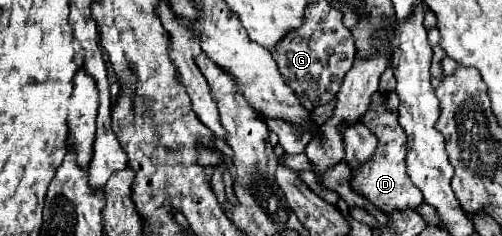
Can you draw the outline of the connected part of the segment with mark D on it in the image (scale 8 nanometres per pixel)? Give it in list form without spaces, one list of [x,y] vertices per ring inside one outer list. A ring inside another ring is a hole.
[[[378,91],[372,97],[372,107],[368,109],[368,115],[364,115],[362,123],[366,127],[370,127],[374,131],[374,135],[378,137],[378,149],[376,155],[364,165],[360,167],[360,171],[356,171],[356,175],[352,177],[352,187],[364,195],[372,205],[378,205],[384,211],[402,211],[402,209],[416,209],[416,205],[422,203],[420,199],[420,191],[416,191],[416,187],[412,187],[412,181],[408,179],[406,173],[406,135],[404,131],[398,127],[398,119],[396,113],[386,111],[386,101],[384,95]]]

